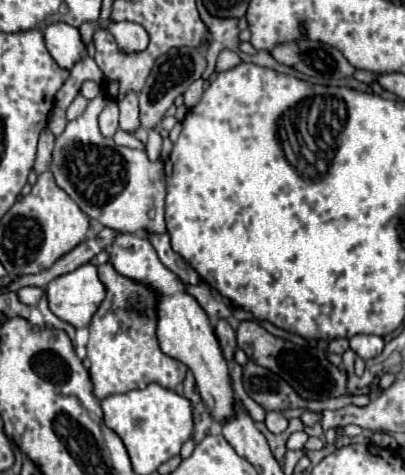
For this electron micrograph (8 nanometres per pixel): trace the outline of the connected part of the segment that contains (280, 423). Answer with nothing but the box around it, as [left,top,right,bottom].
[266,412,288,434]

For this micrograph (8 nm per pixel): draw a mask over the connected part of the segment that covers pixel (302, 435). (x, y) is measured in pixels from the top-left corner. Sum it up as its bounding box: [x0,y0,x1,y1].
[286,432,308,450]

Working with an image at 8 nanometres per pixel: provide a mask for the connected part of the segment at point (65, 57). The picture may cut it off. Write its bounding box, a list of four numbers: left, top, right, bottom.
[44,22,88,70]

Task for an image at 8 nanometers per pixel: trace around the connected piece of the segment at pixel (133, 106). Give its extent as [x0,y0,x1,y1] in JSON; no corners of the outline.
[118,92,140,132]

